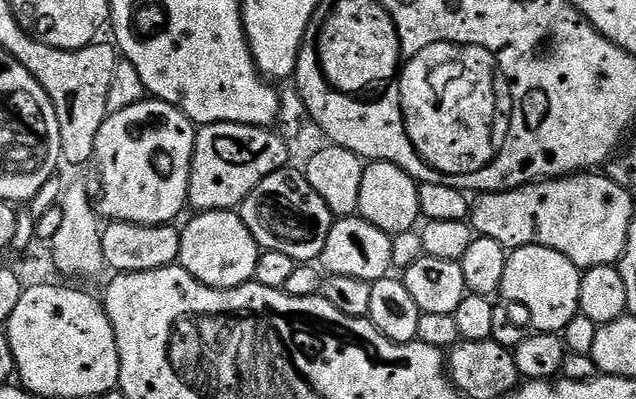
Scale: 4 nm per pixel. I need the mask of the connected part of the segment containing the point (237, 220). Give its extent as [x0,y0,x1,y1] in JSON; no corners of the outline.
[178,210,261,289]

